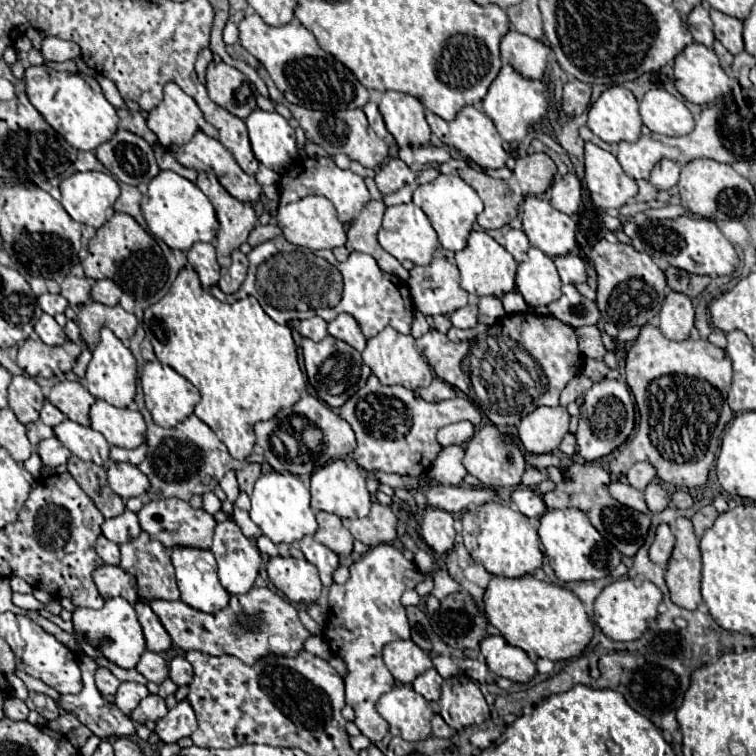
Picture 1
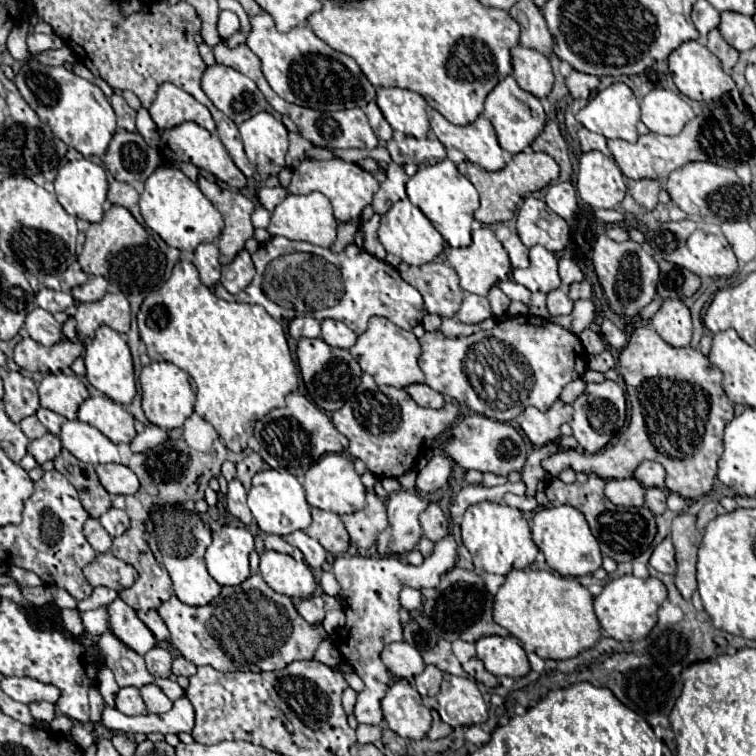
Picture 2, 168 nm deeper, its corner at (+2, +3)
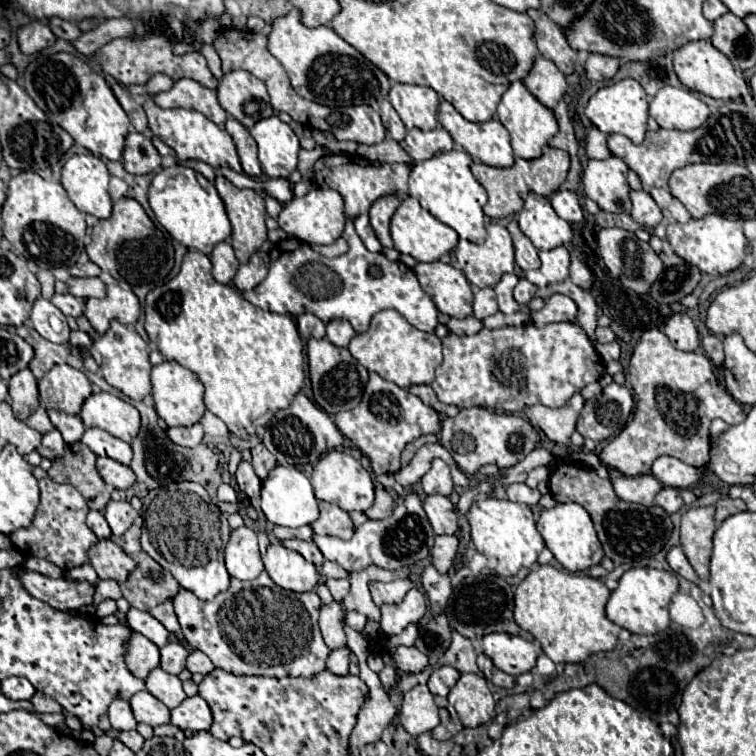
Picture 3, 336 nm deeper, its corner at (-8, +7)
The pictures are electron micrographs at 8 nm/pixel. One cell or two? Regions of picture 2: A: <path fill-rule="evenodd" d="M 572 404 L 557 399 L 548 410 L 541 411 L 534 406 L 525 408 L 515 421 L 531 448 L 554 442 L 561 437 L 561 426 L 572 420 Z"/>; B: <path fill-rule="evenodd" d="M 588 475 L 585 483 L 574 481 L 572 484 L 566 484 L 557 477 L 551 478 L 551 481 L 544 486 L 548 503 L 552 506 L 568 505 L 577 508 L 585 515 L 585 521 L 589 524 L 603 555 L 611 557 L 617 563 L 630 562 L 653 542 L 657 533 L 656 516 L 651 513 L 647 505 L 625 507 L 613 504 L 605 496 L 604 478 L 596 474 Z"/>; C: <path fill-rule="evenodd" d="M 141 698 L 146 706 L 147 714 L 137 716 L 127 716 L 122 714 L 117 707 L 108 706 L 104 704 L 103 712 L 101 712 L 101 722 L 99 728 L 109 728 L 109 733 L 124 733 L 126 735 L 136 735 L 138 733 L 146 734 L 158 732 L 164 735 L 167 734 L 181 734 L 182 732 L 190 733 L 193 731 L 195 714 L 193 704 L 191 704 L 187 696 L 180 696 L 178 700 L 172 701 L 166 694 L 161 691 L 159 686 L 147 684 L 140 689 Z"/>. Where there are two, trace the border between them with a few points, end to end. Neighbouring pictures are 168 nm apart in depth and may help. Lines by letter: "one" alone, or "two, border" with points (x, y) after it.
A: one
B: one
C: two, border (173, 701), (167, 711), (148, 713)

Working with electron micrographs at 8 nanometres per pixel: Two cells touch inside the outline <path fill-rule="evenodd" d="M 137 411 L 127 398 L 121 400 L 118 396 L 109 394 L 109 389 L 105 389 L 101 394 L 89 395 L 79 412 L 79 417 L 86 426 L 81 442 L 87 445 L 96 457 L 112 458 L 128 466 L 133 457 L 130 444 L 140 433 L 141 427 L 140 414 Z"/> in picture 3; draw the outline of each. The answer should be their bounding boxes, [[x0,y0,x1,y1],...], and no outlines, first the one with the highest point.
[[79,389,141,445],[81,428,133,466]]

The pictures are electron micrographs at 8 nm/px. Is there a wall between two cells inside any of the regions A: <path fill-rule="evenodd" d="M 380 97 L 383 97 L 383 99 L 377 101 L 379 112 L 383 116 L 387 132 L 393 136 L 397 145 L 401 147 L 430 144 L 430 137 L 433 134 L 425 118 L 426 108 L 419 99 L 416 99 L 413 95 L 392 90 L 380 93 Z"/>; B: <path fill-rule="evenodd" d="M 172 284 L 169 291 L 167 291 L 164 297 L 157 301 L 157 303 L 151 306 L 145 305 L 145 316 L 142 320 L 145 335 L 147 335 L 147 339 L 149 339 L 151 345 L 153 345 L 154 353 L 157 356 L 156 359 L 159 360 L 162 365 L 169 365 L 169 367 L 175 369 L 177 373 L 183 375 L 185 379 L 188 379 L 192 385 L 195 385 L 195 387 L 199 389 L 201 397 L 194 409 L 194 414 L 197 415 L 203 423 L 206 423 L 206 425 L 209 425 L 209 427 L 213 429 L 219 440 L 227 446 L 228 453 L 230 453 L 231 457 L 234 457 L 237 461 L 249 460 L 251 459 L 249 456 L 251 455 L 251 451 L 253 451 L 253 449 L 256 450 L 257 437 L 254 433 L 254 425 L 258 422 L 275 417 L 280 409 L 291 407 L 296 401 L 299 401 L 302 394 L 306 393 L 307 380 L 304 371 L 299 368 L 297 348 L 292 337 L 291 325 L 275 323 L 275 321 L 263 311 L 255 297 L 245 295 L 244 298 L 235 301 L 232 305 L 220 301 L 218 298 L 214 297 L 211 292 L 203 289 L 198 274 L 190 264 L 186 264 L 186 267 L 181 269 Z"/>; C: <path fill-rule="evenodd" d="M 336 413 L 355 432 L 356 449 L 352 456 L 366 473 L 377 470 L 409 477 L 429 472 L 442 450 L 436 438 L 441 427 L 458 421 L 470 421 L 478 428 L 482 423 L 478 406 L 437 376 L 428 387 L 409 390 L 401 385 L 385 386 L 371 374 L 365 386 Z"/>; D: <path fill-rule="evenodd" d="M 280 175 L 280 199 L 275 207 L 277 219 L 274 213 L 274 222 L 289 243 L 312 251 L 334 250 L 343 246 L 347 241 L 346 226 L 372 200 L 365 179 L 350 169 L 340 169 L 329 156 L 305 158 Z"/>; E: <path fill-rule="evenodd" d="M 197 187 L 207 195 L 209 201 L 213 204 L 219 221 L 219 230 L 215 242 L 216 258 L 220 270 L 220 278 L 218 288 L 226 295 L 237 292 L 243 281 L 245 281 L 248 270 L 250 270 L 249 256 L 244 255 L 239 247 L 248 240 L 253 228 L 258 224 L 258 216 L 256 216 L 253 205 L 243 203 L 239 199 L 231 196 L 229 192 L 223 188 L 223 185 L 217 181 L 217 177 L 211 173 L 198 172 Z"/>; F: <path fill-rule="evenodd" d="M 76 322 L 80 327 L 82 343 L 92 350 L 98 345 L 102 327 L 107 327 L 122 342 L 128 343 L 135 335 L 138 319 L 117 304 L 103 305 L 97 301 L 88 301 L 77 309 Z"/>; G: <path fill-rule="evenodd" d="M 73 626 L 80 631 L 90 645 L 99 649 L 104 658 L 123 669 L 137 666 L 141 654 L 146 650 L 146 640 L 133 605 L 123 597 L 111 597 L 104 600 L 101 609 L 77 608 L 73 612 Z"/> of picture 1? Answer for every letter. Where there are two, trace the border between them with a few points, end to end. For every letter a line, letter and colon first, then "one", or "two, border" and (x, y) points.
A: one
B: one
C: two, border (414, 390), (416, 395), (428, 401), (452, 398), (457, 393)
D: two, border (277, 204), (291, 202), (313, 193), (323, 195), (334, 207), (338, 219), (345, 226)
E: two, border (238, 249), (230, 255), (230, 264), (222, 268)
F: one
G: one

